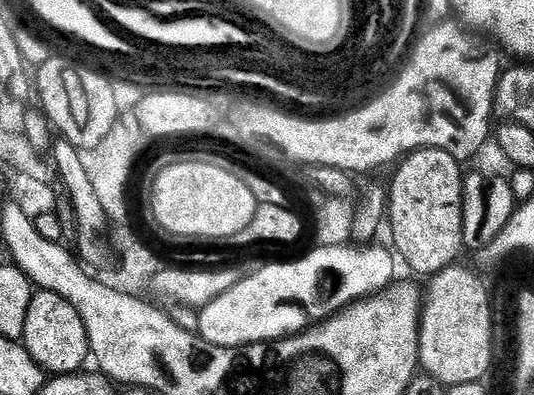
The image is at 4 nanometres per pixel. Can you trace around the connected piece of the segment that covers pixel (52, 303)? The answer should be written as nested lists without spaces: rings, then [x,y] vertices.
[[[36,289],[31,296],[29,316],[25,316],[25,332],[21,344],[28,356],[48,375],[73,374],[84,369],[83,361],[88,361],[91,345],[85,332],[85,324],[69,304],[57,292]]]

